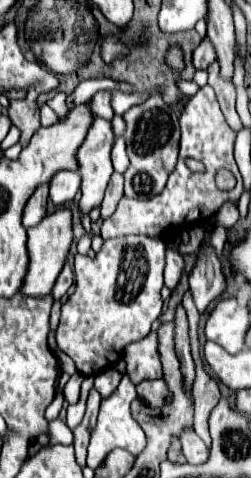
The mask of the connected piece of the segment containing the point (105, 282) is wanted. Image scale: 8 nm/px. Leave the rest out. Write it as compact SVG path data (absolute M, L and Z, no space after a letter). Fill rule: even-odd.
M122 236L104 240L102 250L94 258L76 254L76 294L62 304L56 342L76 362L82 376L96 376L114 366L122 358L126 344L148 336L164 304L160 296L164 252L166 244L160 238Z

